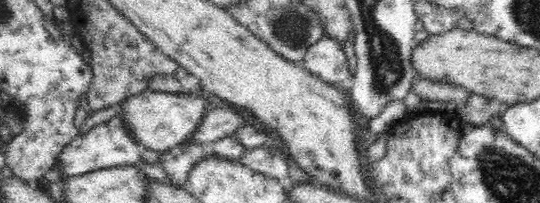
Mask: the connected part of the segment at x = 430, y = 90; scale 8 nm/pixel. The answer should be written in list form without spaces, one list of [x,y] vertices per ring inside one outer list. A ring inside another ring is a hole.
[[[416,75],[413,81],[412,91],[417,95],[419,100],[439,101],[439,102],[456,102],[462,105],[471,95],[466,88],[441,80],[431,80]]]

